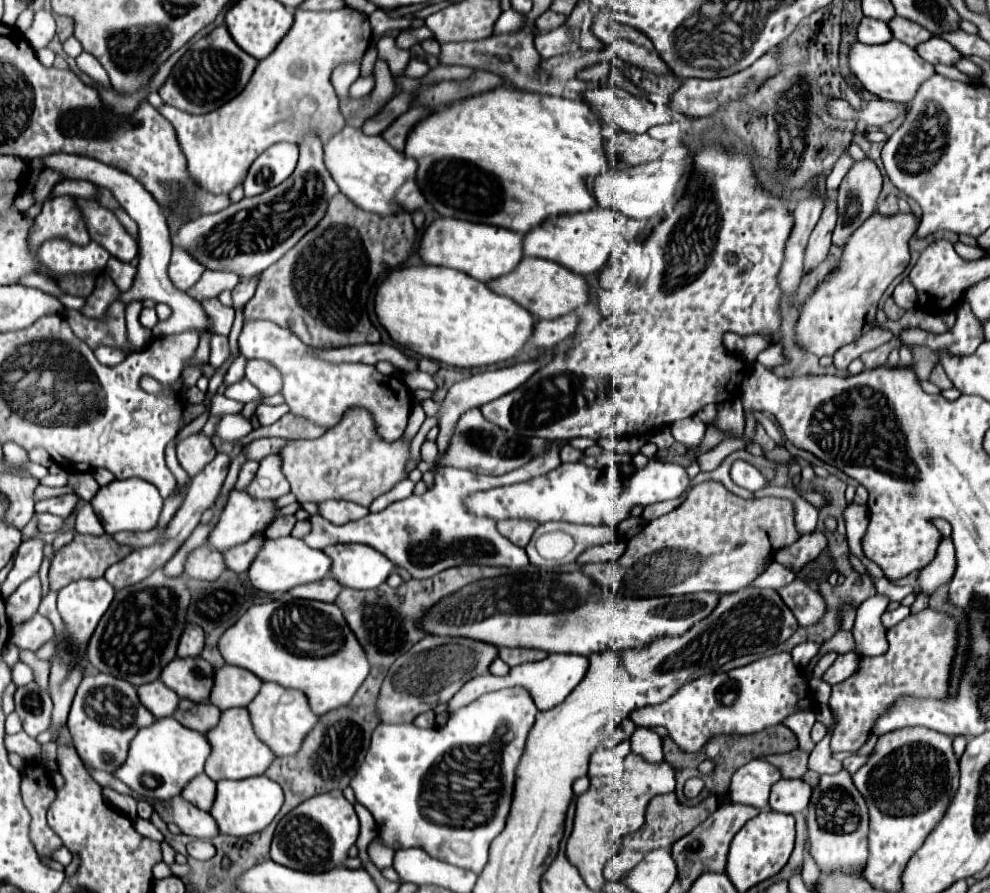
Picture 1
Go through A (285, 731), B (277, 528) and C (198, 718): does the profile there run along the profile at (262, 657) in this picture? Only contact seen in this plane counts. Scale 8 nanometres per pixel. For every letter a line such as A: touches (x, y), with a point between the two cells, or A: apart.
A: touches (296, 689)
B: apart
C: apart

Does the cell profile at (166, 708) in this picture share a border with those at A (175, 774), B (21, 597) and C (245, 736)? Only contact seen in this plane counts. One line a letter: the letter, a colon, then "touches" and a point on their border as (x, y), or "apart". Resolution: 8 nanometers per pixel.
A: touches (164, 717)
B: apart
C: apart

